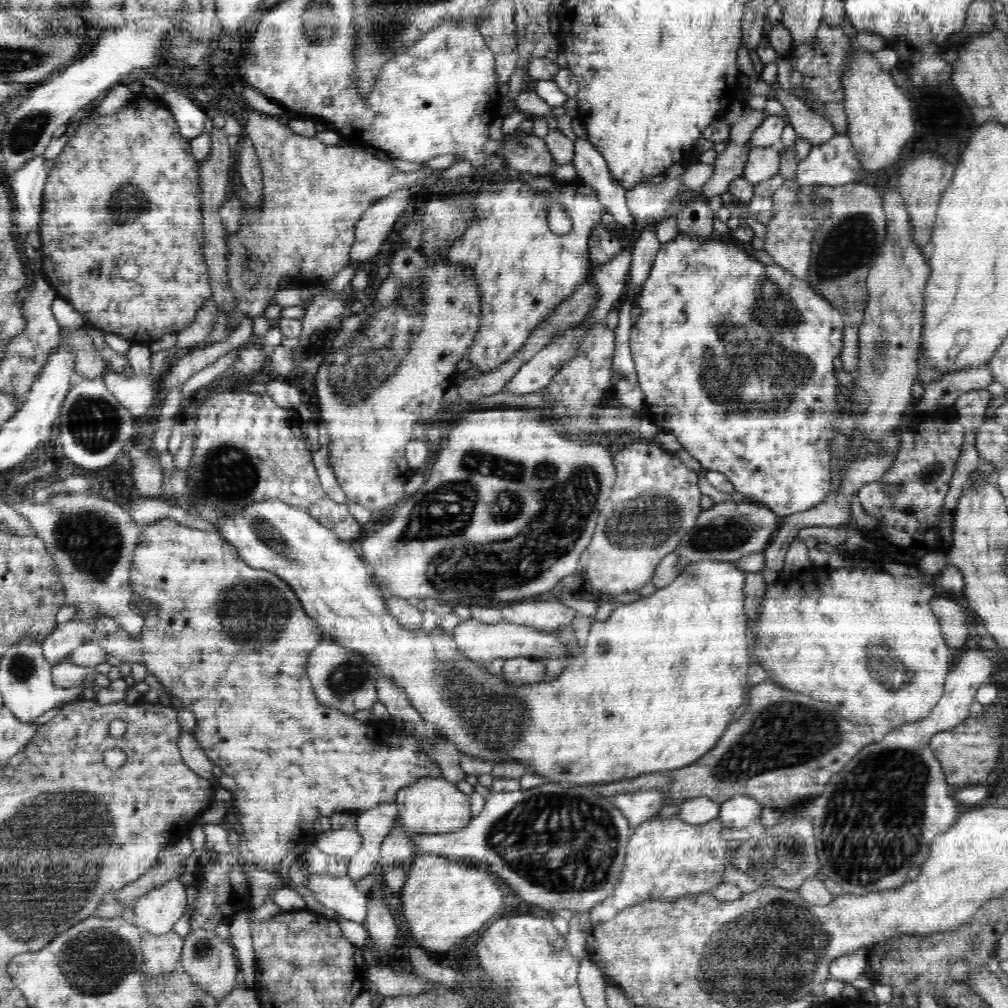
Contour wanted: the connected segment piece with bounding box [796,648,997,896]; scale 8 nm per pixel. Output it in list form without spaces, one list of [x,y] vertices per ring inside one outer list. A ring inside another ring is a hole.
[[[983,648],[964,649],[956,665],[946,675],[940,700],[924,718],[903,724],[886,734],[884,740],[866,745],[842,772],[832,777],[822,796],[810,808],[797,810],[796,817],[812,819],[822,872],[834,880],[844,893],[866,896],[868,892],[900,888],[912,866],[921,868],[926,862],[934,838],[950,830],[956,822],[961,813],[956,808],[956,801],[950,797],[950,785],[946,782],[941,763],[929,749],[929,742],[938,732],[950,731],[968,718],[970,704],[974,702],[978,688],[996,674],[996,667],[997,662]]]

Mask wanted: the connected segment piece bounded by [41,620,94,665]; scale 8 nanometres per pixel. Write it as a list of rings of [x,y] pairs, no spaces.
[[[69,621],[57,627],[41,642],[43,657],[55,665],[84,641],[93,638],[94,627],[86,621]]]

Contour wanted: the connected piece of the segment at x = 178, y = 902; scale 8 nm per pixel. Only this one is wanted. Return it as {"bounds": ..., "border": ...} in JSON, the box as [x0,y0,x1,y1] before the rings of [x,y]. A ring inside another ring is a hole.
{"bounds":[133,878,189,936],"border":[[[172,878],[140,896],[133,908],[133,925],[156,936],[170,933],[189,904],[186,889],[186,884],[182,884],[178,878]]]}

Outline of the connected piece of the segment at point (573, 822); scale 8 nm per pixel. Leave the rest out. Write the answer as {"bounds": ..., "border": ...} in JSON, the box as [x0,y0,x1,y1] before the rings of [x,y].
{"bounds":[411,781,632,914],"border":[[[556,781],[512,792],[490,790],[483,810],[464,828],[446,834],[416,834],[411,839],[417,855],[483,860],[487,870],[498,876],[513,896],[520,896],[524,902],[555,914],[564,908],[576,913],[589,911],[614,892],[621,879],[626,847],[632,834],[628,819],[614,806],[612,796],[598,794],[593,786]]]}

